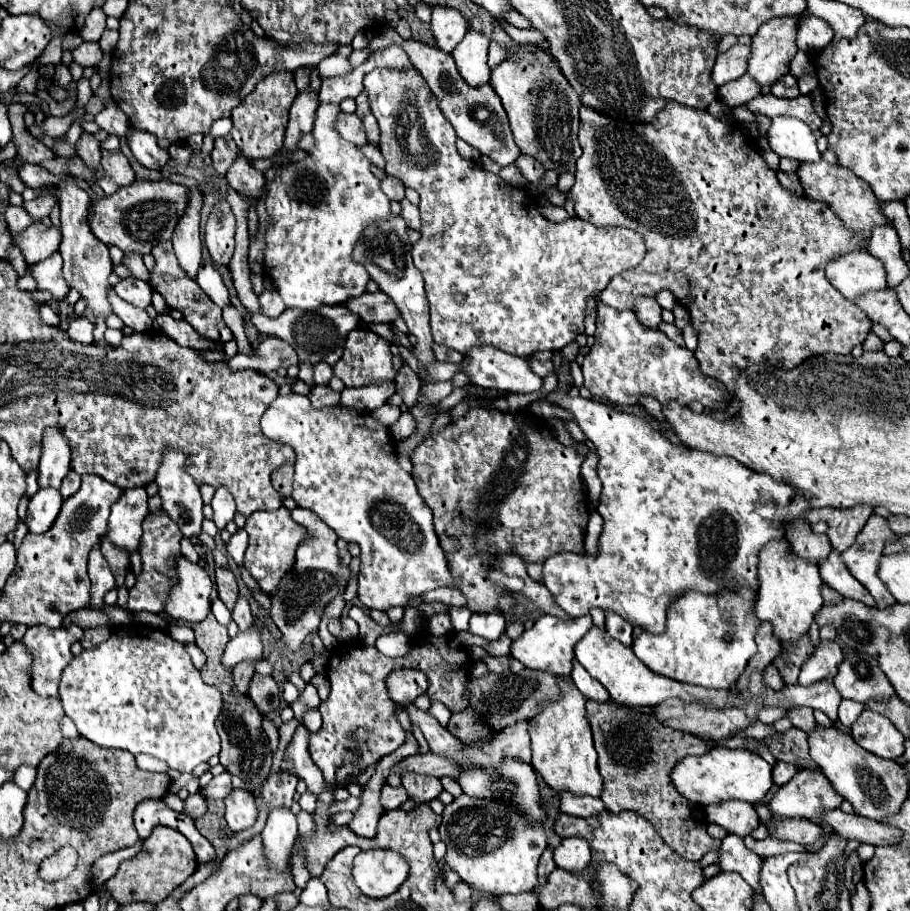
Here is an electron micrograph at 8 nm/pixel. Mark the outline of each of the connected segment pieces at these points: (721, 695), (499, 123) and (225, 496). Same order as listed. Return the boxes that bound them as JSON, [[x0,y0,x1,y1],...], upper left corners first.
[[575,625,741,709],[367,29,519,167],[211,487,235,529]]

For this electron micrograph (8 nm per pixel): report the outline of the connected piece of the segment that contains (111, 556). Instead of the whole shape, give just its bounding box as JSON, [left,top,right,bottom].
[101,537,129,589]

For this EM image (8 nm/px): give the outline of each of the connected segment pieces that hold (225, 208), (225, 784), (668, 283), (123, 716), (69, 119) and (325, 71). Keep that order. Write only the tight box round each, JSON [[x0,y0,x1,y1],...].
[[205,201,235,265],[201,771,231,799],[567,103,873,393],[59,623,223,773],[28,107,86,139],[308,55,351,78]]

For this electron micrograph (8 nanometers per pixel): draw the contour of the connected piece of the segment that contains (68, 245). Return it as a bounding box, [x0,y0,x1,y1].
[59,183,113,315]

